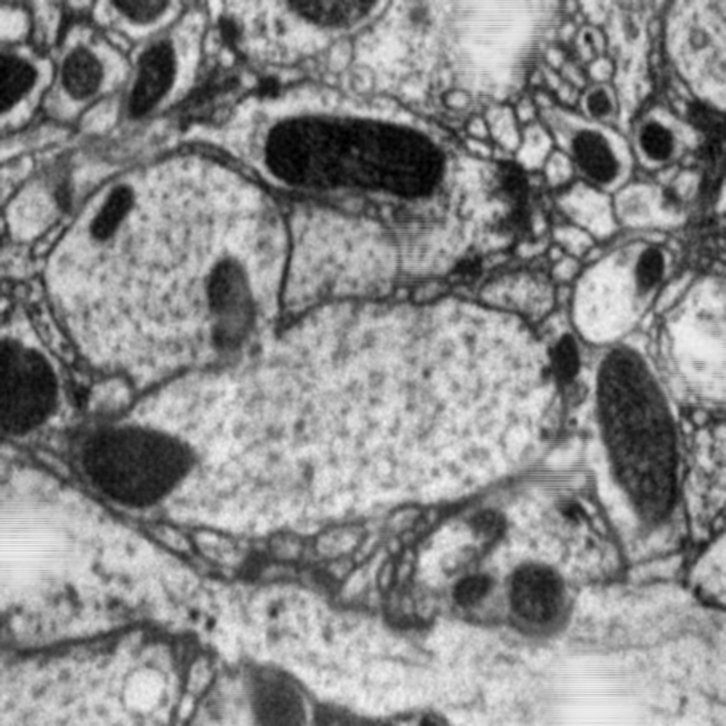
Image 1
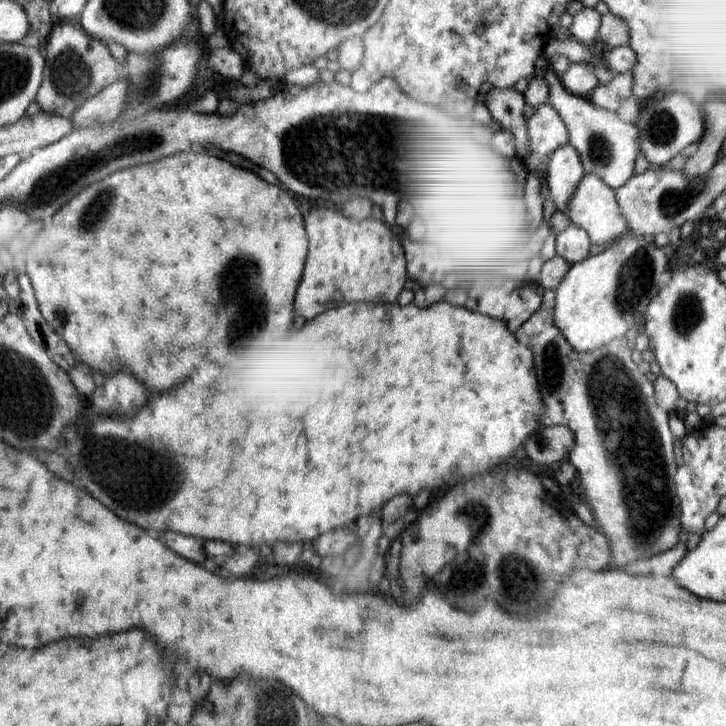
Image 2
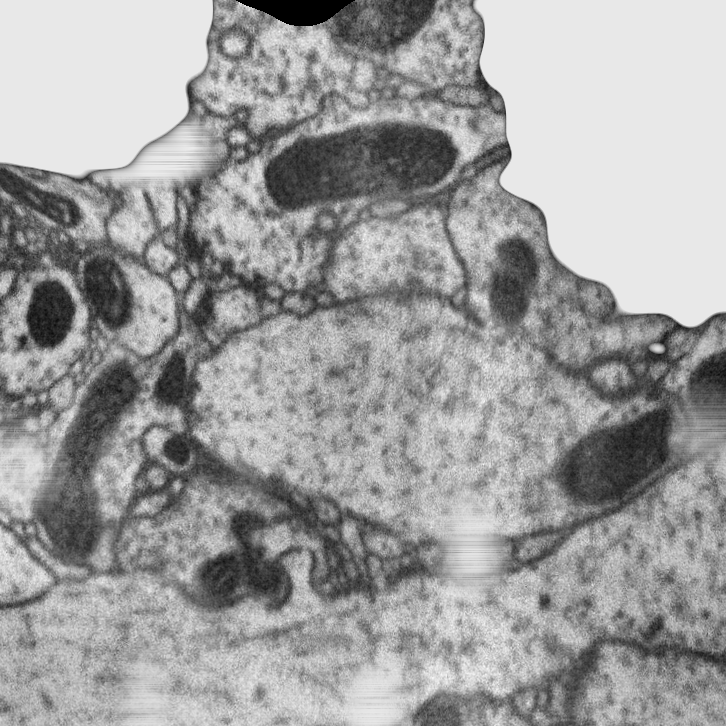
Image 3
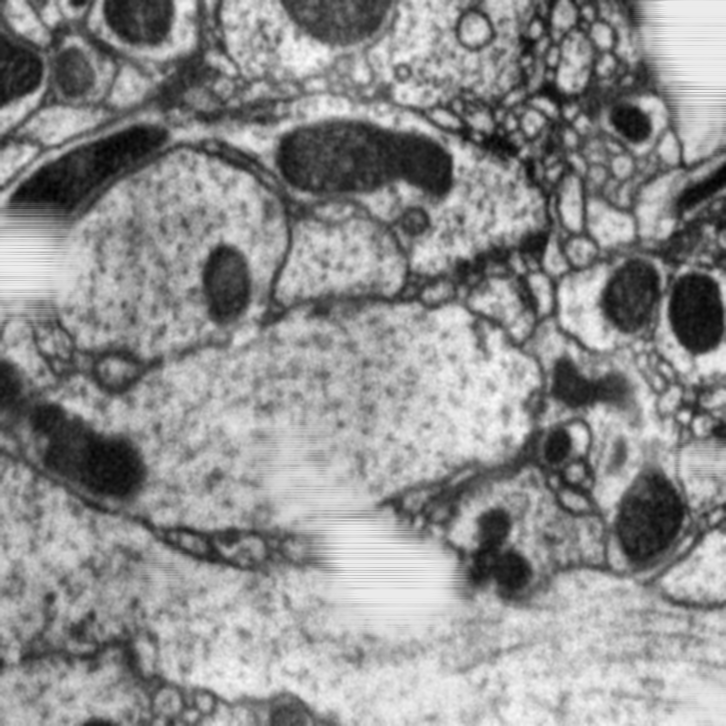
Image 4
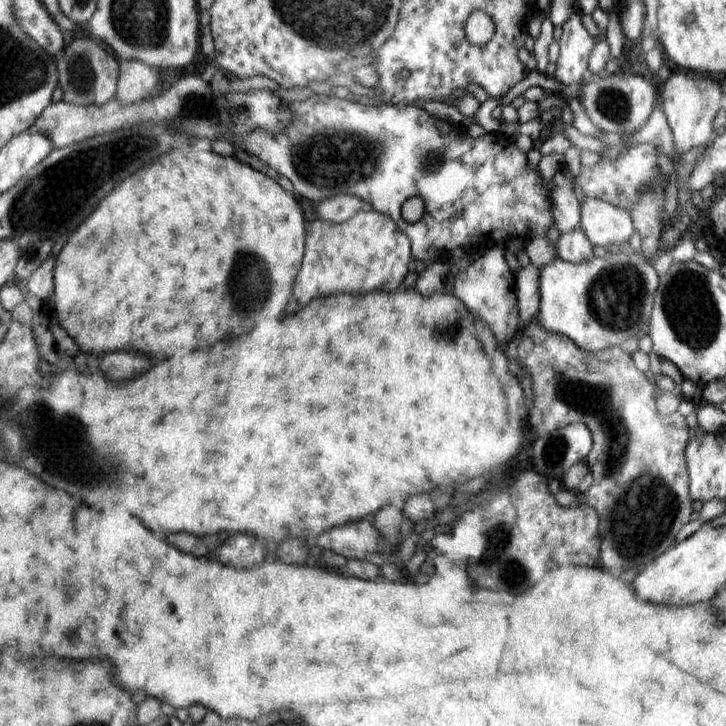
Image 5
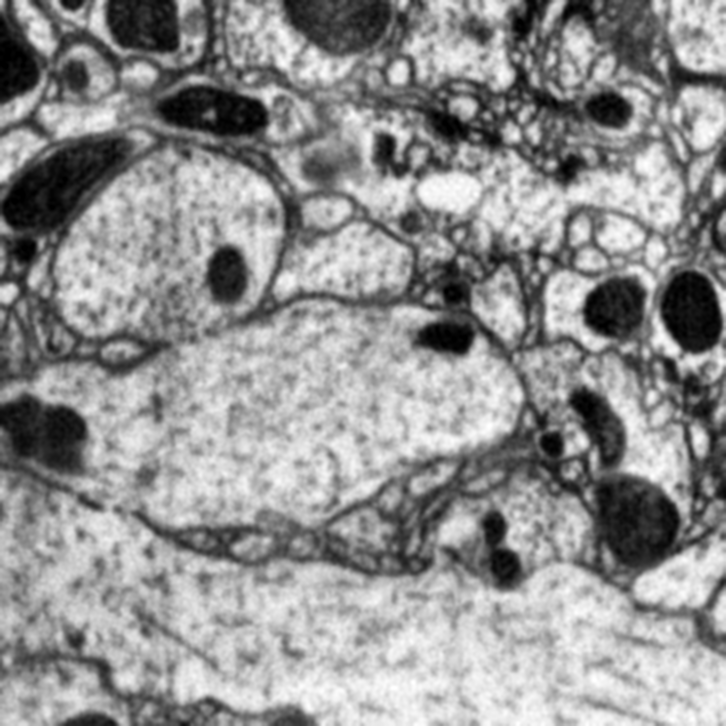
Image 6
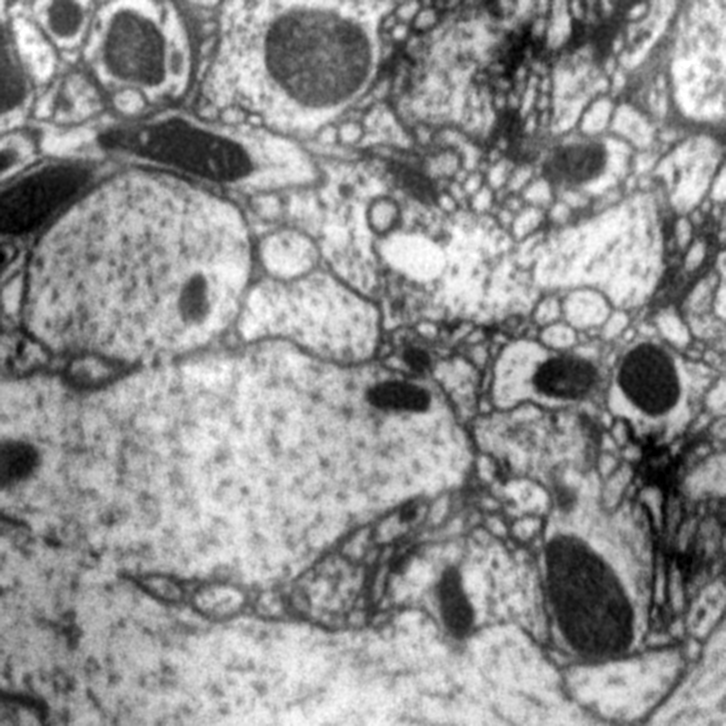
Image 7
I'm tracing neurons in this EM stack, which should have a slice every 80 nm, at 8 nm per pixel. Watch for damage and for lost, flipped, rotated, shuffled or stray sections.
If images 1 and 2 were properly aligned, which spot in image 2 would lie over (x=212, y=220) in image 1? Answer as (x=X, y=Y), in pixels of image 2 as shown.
(x=223, y=220)

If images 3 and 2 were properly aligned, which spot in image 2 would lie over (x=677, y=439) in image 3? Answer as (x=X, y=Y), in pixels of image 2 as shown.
(x=58, y=452)

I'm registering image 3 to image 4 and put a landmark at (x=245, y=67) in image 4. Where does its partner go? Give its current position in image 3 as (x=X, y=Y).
(x=471, y=73)

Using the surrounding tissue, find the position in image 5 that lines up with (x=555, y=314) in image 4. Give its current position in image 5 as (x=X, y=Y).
(x=544, y=306)

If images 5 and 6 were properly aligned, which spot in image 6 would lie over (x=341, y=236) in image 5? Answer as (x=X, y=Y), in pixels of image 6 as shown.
(x=330, y=241)

